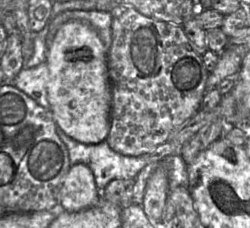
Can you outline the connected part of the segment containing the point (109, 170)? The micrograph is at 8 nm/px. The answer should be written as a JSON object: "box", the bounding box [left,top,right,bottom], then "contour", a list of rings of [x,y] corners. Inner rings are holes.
{"box":[58,126,148,191],"contour":[[[58,126],[59,138],[65,144],[71,165],[85,164],[93,173],[96,187],[103,191],[113,179],[134,179],[148,163],[141,156],[122,155],[110,148],[106,141],[84,144],[66,135]]]}

